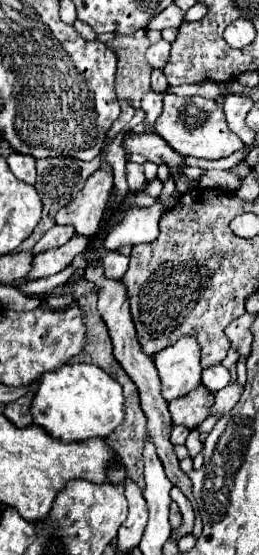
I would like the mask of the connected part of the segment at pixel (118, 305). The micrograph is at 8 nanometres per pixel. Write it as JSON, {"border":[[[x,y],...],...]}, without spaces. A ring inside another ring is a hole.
{"border":[[[93,261],[91,265],[87,265],[85,269],[85,277],[87,281],[95,283],[97,285],[97,297],[99,297],[99,313],[103,317],[103,321],[107,323],[109,327],[109,335],[111,335],[111,341],[113,341],[113,355],[115,359],[121,363],[123,369],[127,369],[127,375],[133,379],[133,383],[137,385],[139,389],[139,397],[141,397],[141,409],[145,411],[147,415],[147,431],[151,433],[151,441],[155,443],[157,447],[157,455],[159,459],[163,461],[163,467],[165,467],[165,475],[169,477],[169,481],[173,485],[177,485],[185,497],[193,503],[193,509],[197,511],[197,501],[195,497],[191,495],[191,479],[183,473],[183,469],[179,467],[179,459],[173,451],[173,443],[169,441],[169,435],[171,435],[171,415],[169,415],[169,409],[167,409],[167,401],[163,399],[161,395],[161,379],[157,375],[157,369],[155,369],[155,363],[151,357],[147,357],[137,341],[137,335],[135,335],[135,325],[133,325],[133,319],[131,319],[131,311],[129,311],[129,301],[127,301],[127,289],[123,285],[121,279],[109,279],[105,277],[105,269],[103,269],[103,263],[101,261]]]}

